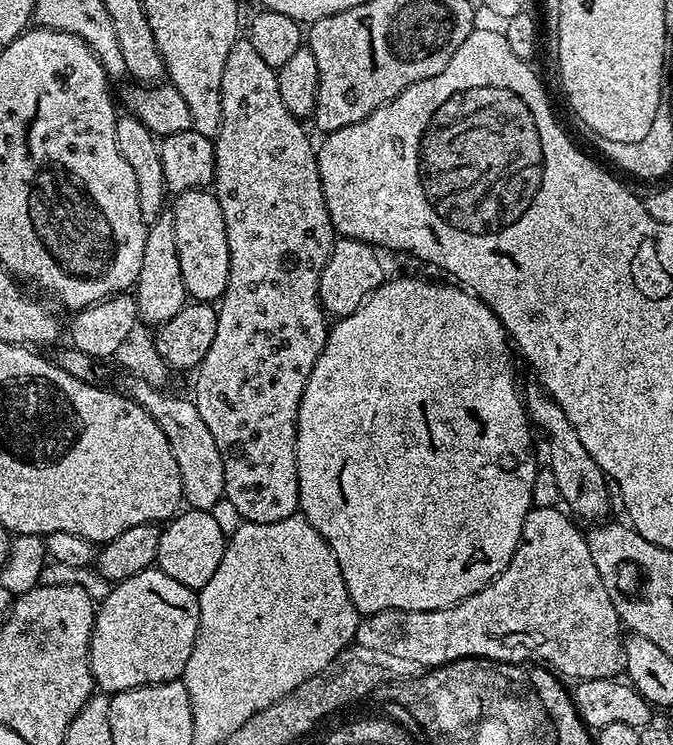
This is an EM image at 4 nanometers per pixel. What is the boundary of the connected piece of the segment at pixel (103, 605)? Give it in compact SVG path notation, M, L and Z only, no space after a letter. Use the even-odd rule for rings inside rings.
M155 566L113 583L108 589L107 598L99 601L96 621L92 627L92 645L88 647L95 687L101 693L111 694L181 679L186 662L190 662L190 650L194 650L199 613L199 595L193 589L182 586L182 582L174 582L170 574Z

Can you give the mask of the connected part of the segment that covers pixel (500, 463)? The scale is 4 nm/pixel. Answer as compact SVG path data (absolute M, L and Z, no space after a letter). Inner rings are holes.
M400 276L397 280L385 279L384 283L378 286L378 290L374 290L362 302L362 306L358 306L358 310L354 310L349 316L339 317L329 327L326 346L322 346L322 354L318 354L318 362L314 362L314 370L310 370L306 390L302 390L302 402L298 406L298 422L296 423L299 511L310 522L310 526L314 526L314 530L318 530L318 534L322 534L322 538L327 540L334 558L338 558L338 566L342 570L346 590L350 594L354 606L362 614L385 612L386 610L418 610L419 612L442 610L462 602L467 596L473 596L476 592L482 591L500 575L502 569L510 562L512 555L516 553L516 549L520 547L522 526L526 522L529 510L533 508L531 491L534 490L535 478L538 475L536 456L532 453L534 429L528 419L528 413L524 411L521 389L519 387L516 389L516 372L512 369L514 348L510 343L508 331L502 326L502 322L494 314L494 310L490 310L490 306L486 306L486 302L479 300L474 293L463 286L457 286L452 282L447 283L439 284L436 280L419 280L416 276Z

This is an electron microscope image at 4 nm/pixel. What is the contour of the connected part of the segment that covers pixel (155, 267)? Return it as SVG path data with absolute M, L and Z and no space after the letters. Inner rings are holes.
M165 210L159 220L148 225L146 250L142 250L142 270L134 285L134 295L139 319L153 326L170 322L170 318L174 318L189 299L182 282L182 266L178 266L178 242L174 242L171 211Z

